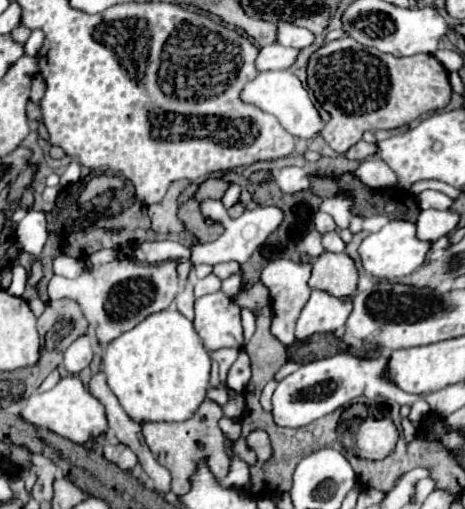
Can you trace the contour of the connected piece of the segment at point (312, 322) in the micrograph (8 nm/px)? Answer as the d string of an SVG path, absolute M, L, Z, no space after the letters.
M313 290L309 302L305 304L305 308L301 310L301 316L297 320L295 336L297 336L297 340L303 342L317 332L341 334L349 314L351 314L351 298L339 300L327 292Z

